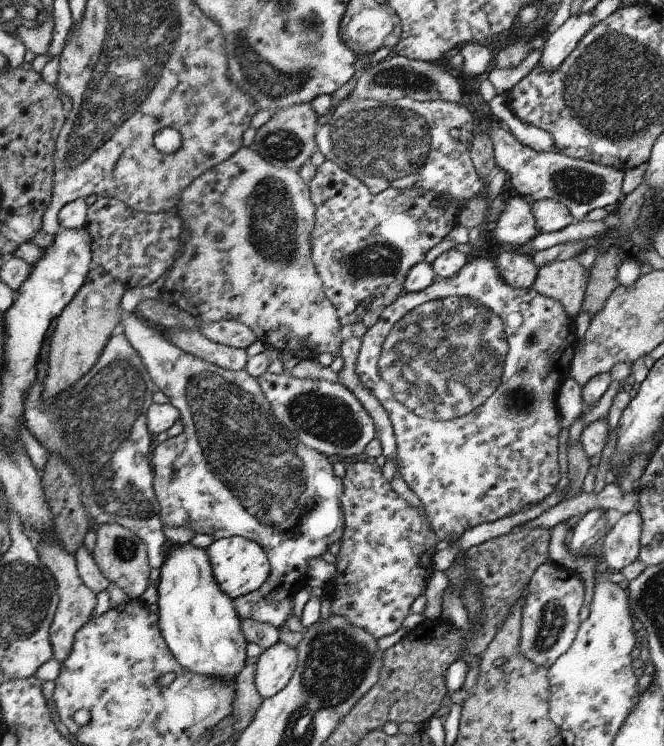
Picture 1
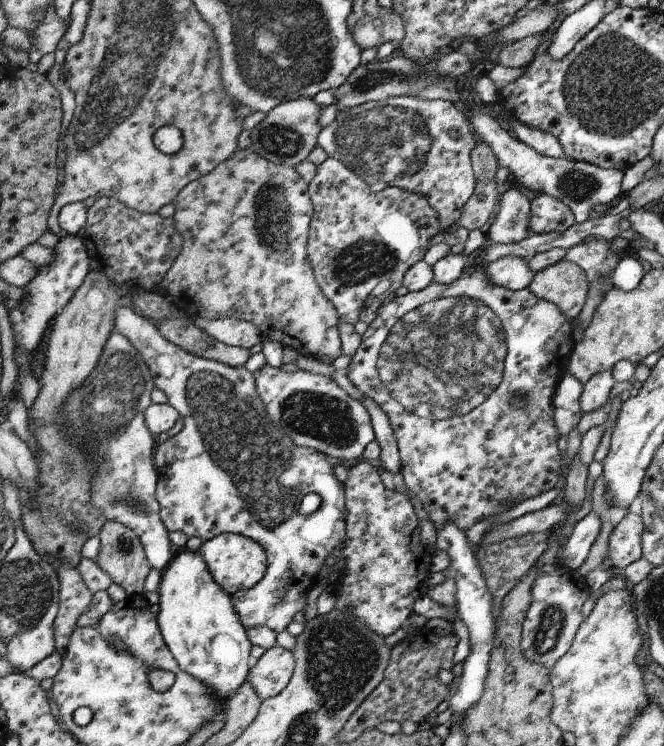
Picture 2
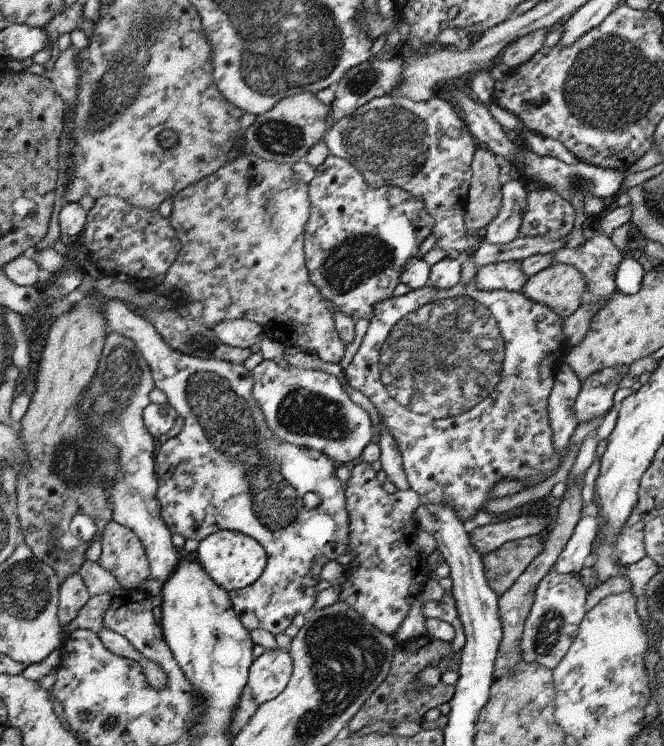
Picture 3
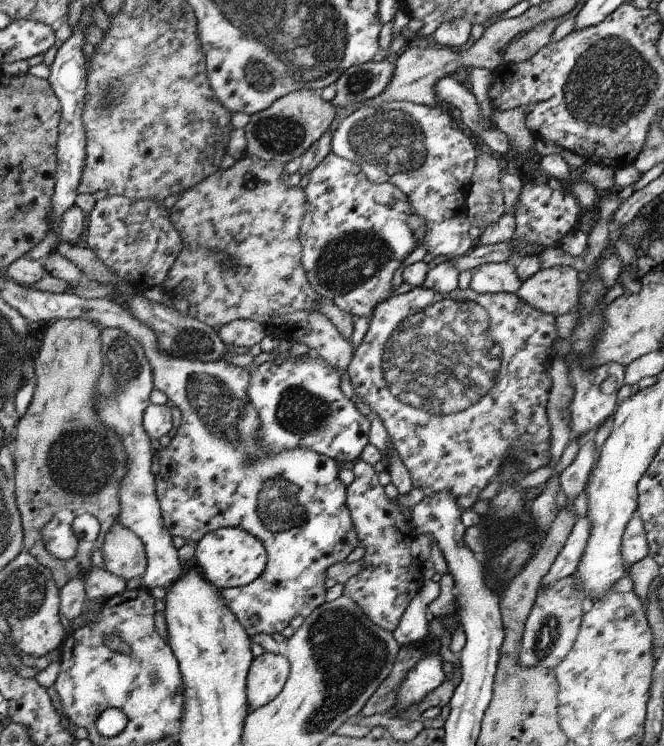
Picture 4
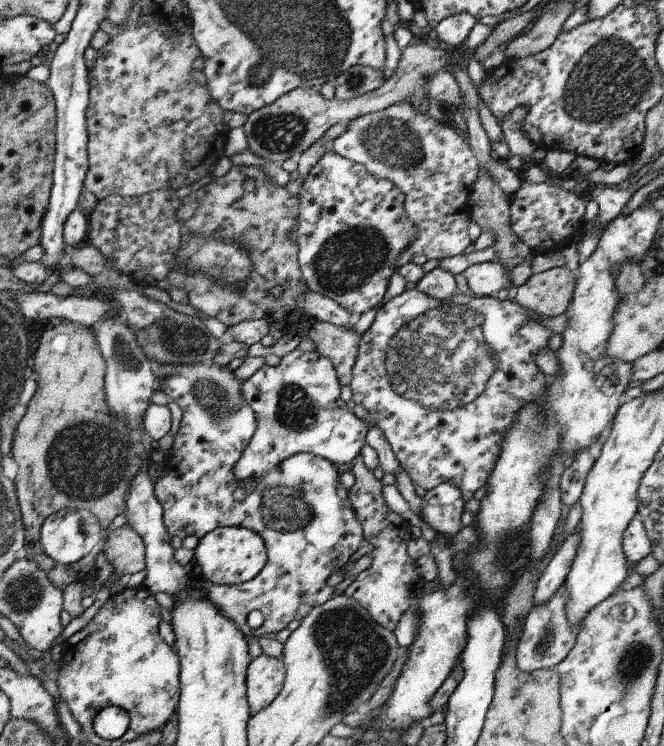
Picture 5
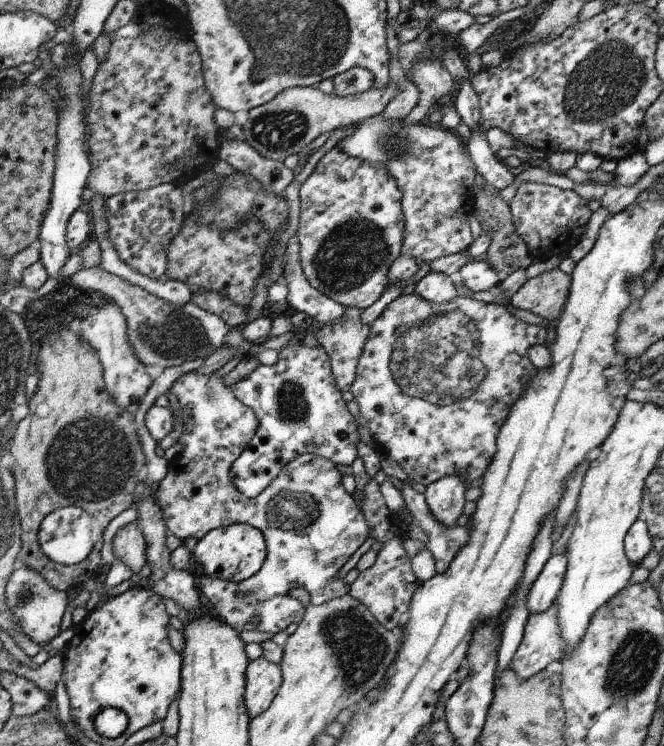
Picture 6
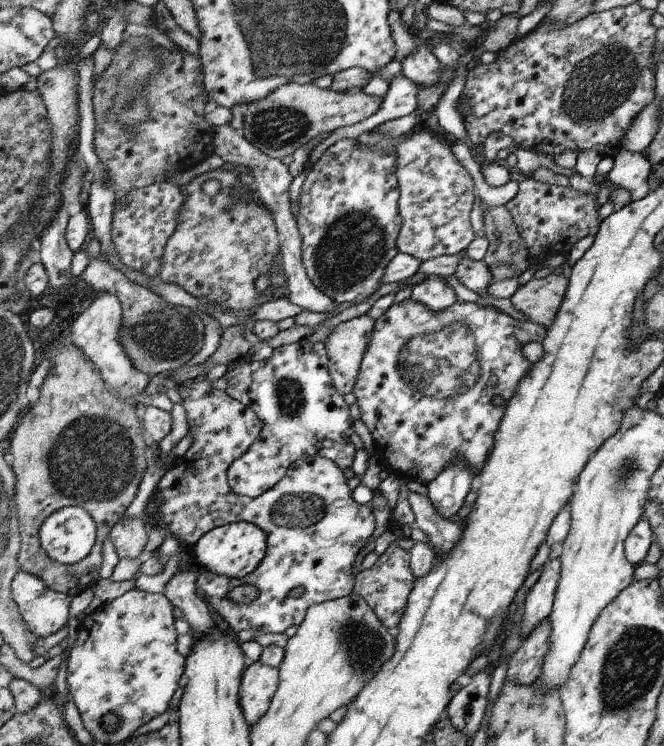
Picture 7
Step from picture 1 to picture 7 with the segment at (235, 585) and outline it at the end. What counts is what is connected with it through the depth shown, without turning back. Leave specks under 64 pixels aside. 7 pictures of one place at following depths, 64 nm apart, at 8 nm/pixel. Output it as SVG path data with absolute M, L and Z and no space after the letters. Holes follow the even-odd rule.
M242 521L210 530L192 546L190 551L194 561L207 571L231 579L241 579L258 568L265 557L266 549L265 532L255 524Z

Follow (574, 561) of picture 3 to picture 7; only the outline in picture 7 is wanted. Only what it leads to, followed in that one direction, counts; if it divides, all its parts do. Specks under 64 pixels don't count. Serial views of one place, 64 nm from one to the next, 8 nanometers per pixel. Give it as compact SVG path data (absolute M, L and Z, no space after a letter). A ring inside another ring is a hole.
M559 557L547 560L540 577L529 589L525 598L525 613L521 622L523 638L528 636L553 609L555 592L559 583L561 562Z

